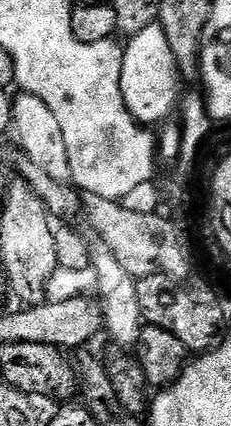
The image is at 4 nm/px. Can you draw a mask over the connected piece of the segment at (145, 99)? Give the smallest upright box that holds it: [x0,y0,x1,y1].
[121,21,183,128]

